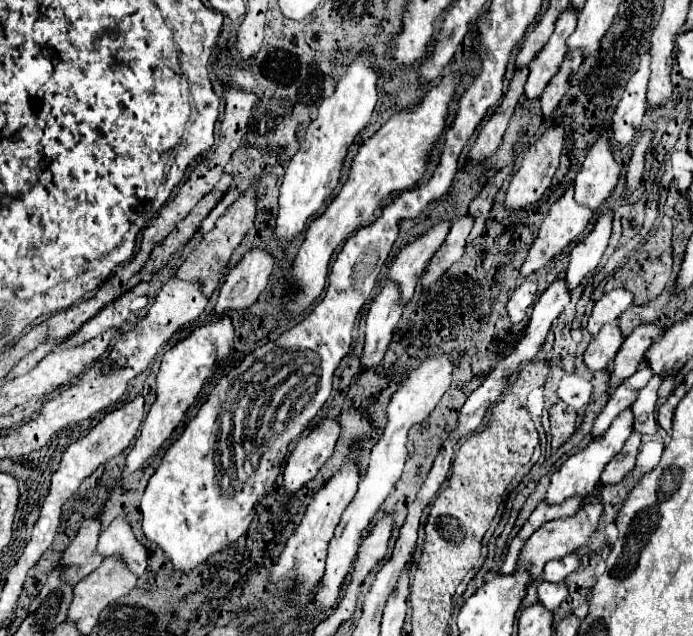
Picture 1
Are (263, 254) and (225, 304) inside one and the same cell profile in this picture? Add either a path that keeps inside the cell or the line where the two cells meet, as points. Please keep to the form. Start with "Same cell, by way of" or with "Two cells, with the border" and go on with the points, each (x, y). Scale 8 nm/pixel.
Same cell, by way of (252, 283), (231, 304)

